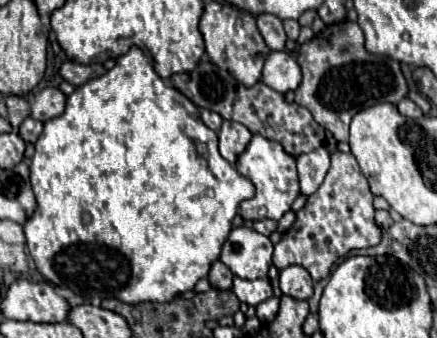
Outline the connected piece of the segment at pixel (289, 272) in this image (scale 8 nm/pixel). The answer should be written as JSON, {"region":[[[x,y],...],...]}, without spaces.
{"region":[[[287,266],[279,274],[279,286],[283,294],[297,300],[309,300],[313,296],[313,280],[303,266]]]}

